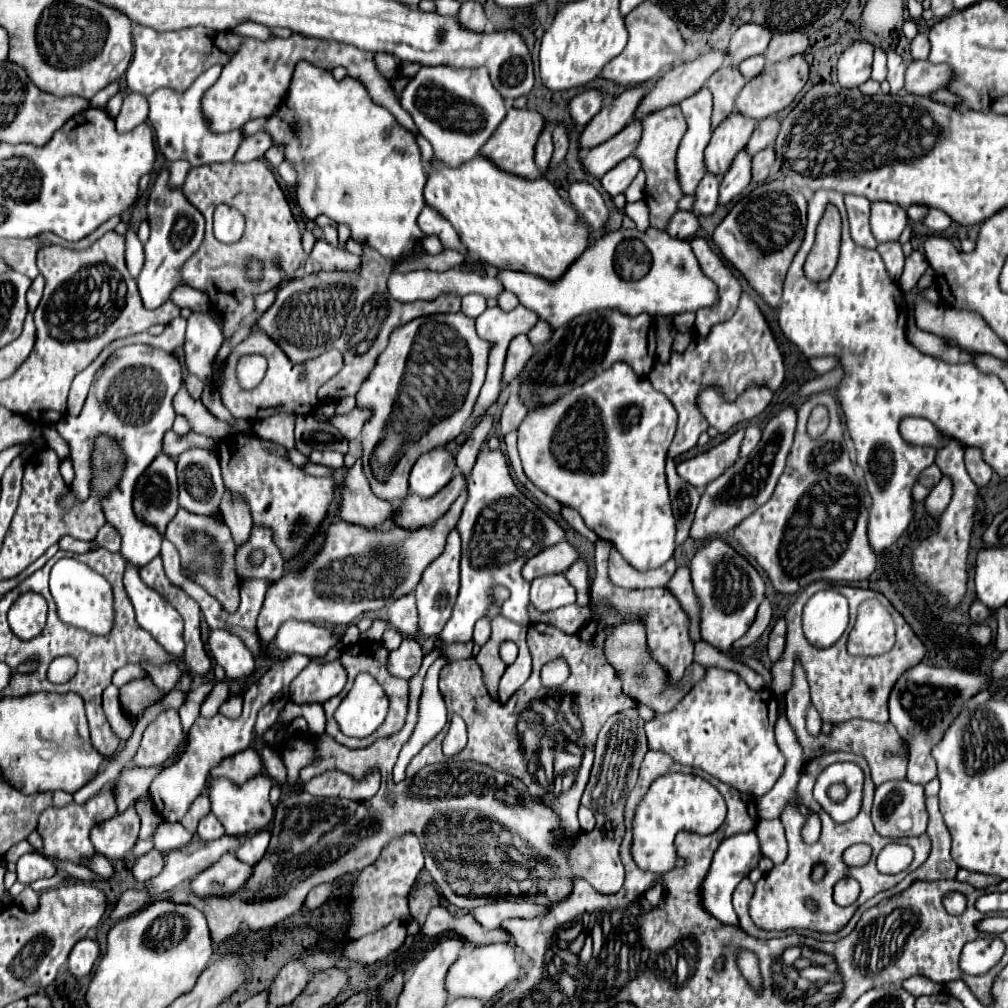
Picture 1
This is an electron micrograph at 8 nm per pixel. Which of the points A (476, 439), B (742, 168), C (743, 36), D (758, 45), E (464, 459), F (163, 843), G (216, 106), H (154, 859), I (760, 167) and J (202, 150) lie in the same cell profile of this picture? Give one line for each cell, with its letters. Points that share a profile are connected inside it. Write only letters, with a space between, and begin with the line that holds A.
A E
B
C D
F
G
H
I
J

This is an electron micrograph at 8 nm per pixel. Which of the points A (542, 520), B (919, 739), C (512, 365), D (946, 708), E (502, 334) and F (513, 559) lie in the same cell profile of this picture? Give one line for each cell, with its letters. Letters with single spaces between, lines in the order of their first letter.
A F
B D
C
E

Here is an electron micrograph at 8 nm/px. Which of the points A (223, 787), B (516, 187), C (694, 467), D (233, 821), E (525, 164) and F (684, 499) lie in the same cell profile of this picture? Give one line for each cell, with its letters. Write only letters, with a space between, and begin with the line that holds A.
A D
B
C
E
F

